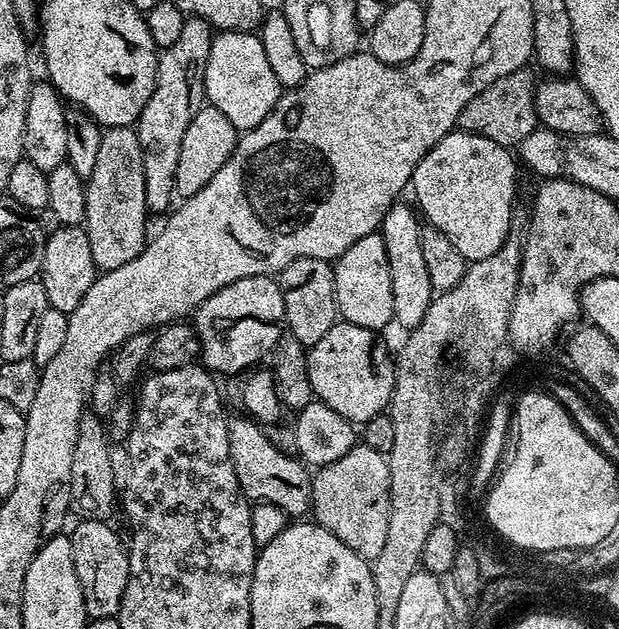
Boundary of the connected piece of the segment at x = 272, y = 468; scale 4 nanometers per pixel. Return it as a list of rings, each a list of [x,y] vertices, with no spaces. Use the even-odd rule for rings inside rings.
[[[251,417],[232,418],[228,424],[230,460],[242,492],[252,502],[278,504],[289,516],[304,516],[312,508],[312,474],[299,457],[289,456],[271,442],[265,427]]]

